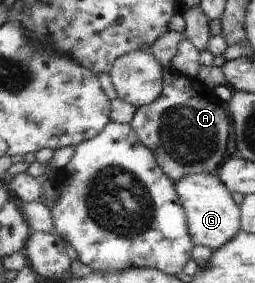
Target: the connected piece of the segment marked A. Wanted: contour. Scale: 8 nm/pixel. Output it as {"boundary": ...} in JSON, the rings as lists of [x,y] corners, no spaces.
{"boundary":[[[169,66],[165,68],[163,76],[162,95],[150,105],[137,108],[130,125],[138,134],[141,142],[154,152],[158,165],[175,182],[190,174],[216,173],[226,161],[230,161],[230,141],[235,141],[234,118],[227,109],[228,105],[221,102],[214,95],[214,91],[199,80],[170,70]]]}

